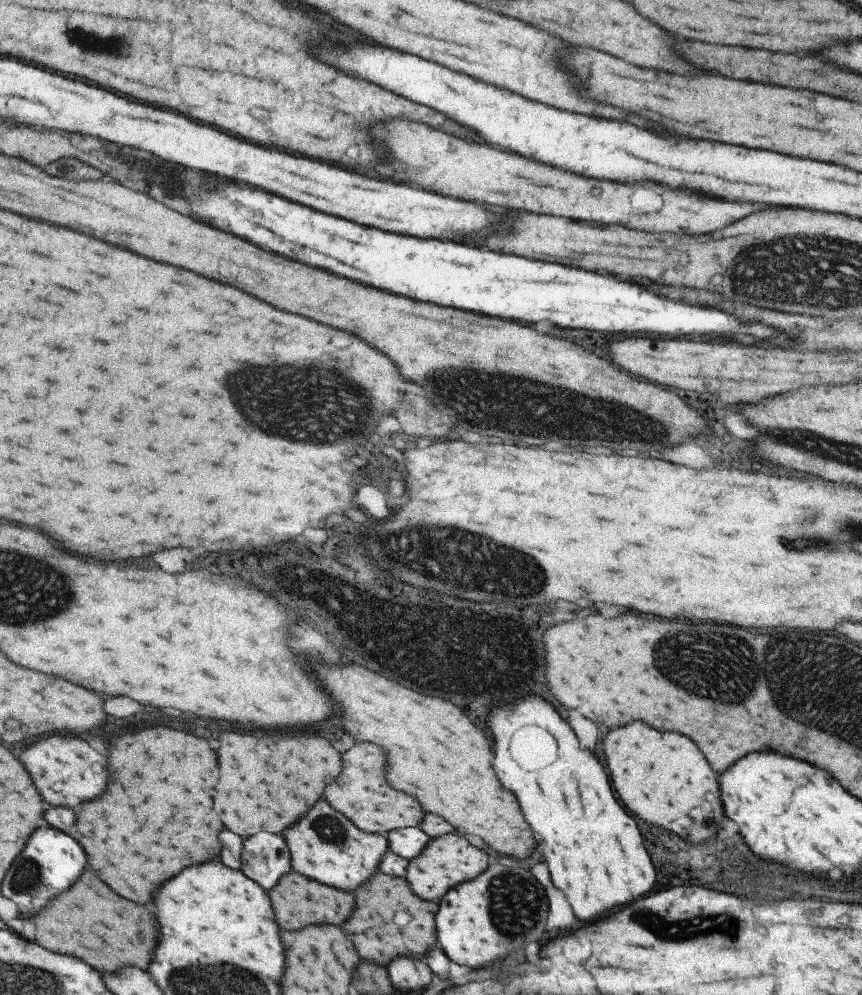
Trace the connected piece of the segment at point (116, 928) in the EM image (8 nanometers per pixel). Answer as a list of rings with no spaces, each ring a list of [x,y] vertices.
[[[89,868],[83,874],[79,874],[79,878],[75,878],[75,882],[55,900],[51,900],[43,910],[39,910],[33,916],[27,916],[26,919],[33,922],[34,942],[40,947],[55,954],[69,955],[84,961],[98,972],[117,972],[123,966],[135,966],[146,971],[151,962],[151,954],[157,946],[155,916],[145,906],[115,896],[115,892],[111,892],[103,882],[99,882],[99,878],[95,878],[95,874]]]

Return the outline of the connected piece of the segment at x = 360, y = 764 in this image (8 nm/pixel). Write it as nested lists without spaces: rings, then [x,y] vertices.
[[[361,742],[343,754],[343,768],[339,778],[323,790],[323,796],[331,808],[340,812],[355,828],[366,833],[383,835],[397,828],[417,827],[423,818],[419,802],[415,798],[395,792],[385,782],[385,754],[381,748]]]

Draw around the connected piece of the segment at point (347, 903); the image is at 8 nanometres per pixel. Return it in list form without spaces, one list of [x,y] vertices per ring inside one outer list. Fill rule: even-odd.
[[[293,870],[283,874],[279,882],[266,893],[271,903],[275,922],[280,930],[287,930],[287,932],[295,932],[295,930],[301,930],[305,926],[319,926],[321,922],[340,927],[355,906],[351,893],[319,884],[319,882],[305,878]]]

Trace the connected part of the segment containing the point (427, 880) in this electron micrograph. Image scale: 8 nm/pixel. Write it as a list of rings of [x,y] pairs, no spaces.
[[[439,836],[430,838],[423,846],[421,854],[417,858],[407,860],[404,879],[411,892],[425,901],[436,901],[451,888],[467,882],[471,878],[477,878],[487,868],[487,854],[475,846],[471,846],[463,836]]]

